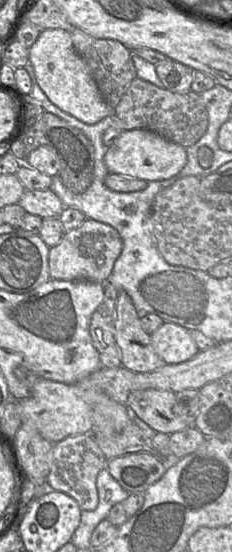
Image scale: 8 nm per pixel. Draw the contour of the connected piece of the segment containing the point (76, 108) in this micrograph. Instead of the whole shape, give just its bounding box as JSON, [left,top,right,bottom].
[29,29,113,125]

